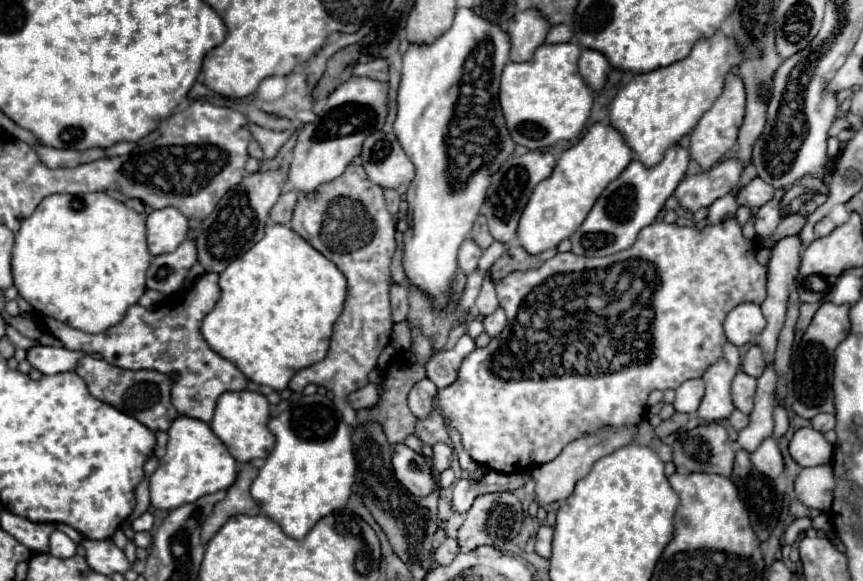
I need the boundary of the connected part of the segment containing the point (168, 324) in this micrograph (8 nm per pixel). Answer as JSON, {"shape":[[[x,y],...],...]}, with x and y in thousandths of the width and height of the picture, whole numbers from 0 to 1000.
{"shape":[[[236,470],[220,497],[195,511],[183,532],[153,525],[139,556],[118,573],[95,573],[93,566],[60,546],[49,546],[49,563],[83,604],[116,608],[121,621],[141,635],[178,635],[195,645],[199,656],[199,697],[204,707],[213,718],[243,728],[253,683],[262,673],[280,673],[287,659],[285,645],[264,618],[246,604],[232,573],[234,549],[250,525],[253,511],[253,470]]]}

